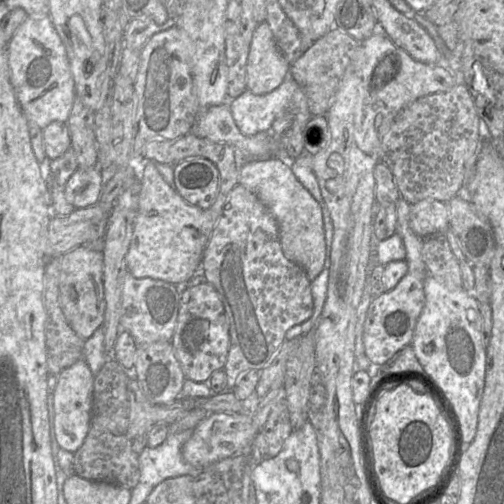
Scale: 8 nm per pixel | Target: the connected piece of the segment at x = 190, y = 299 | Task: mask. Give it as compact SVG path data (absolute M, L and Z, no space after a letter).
M197 269L194 276L186 282L179 283L187 283L190 287L186 287L181 293L177 321L170 342L186 379L207 382L214 371L224 368L227 360L230 335L224 305L215 287L205 280L202 269Z

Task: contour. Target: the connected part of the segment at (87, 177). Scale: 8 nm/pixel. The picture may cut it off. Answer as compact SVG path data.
M98 167L78 168L63 187L66 200L75 208L92 206L99 201L105 178Z

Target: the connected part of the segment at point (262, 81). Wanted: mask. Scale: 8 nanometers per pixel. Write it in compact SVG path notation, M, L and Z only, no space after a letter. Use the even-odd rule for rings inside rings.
M258 23L246 66L247 89L256 95L272 92L290 74L289 66L276 45L269 25Z

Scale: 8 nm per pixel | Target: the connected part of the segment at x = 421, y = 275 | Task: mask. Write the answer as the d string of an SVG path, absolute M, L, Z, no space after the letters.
M401 197L399 198L396 204L397 204L396 234L398 234L402 238L405 246L406 250L405 261L408 264L408 271L407 274L400 280L400 282L394 289L386 291L378 296L375 296L367 311L363 334L365 354L369 358L371 363L377 366L383 366L396 353L398 353L404 347L411 345L417 321L425 306L425 279L429 275L422 254L424 238L421 238L418 235L416 235L412 231L409 223L409 216L412 205Z

